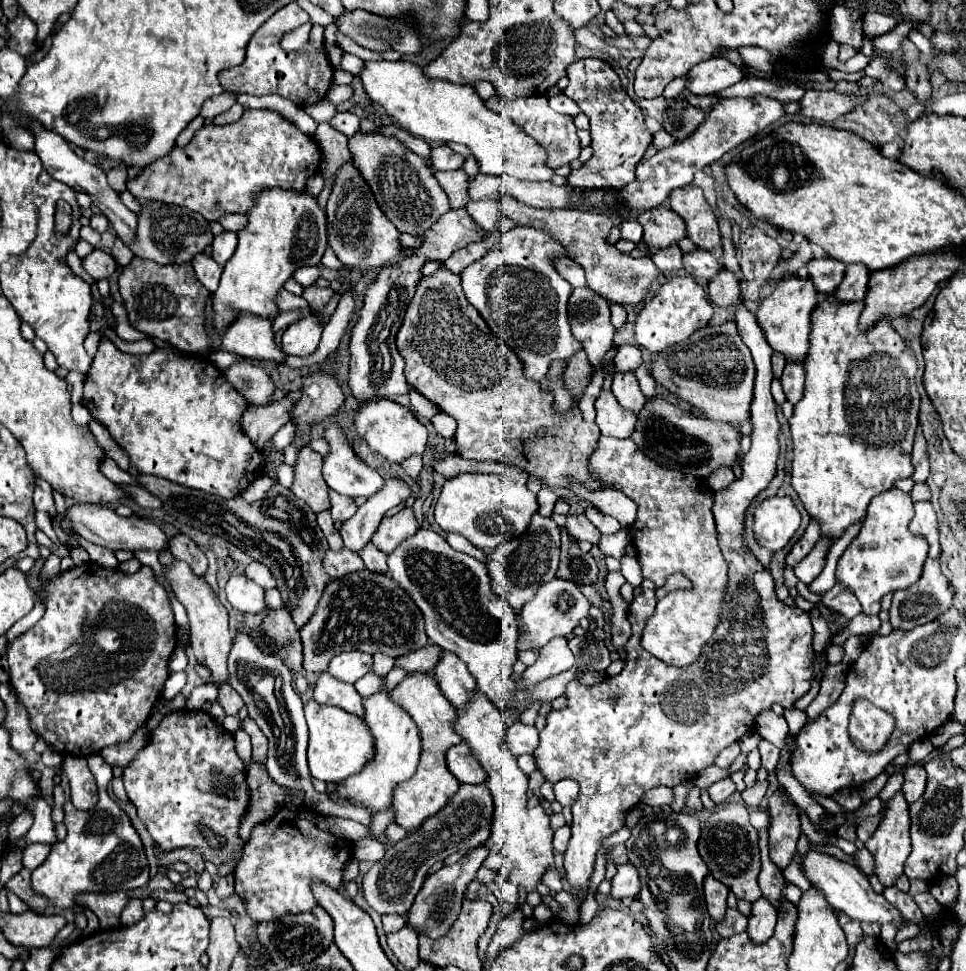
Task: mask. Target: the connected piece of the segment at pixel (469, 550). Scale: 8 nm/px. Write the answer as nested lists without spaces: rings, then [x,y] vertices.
[[[448,533],[446,536],[447,543],[455,550],[469,554],[477,560],[486,563],[486,555],[473,546],[465,537],[457,533]]]

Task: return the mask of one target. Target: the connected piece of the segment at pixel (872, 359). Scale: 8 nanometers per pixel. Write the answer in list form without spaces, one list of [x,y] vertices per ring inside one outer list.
[[[827,294],[819,300],[817,310],[813,310],[813,330],[809,334],[809,352],[807,352],[807,358],[803,362],[803,366],[805,366],[805,392],[803,392],[803,400],[795,406],[793,418],[789,420],[791,436],[793,436],[793,454],[795,454],[791,486],[797,490],[811,520],[815,520],[821,526],[821,538],[827,538],[829,544],[835,544],[835,540],[839,540],[849,526],[853,526],[865,518],[867,504],[875,494],[893,488],[893,484],[897,480],[909,478],[913,474],[911,450],[913,450],[913,438],[915,438],[915,428],[917,428],[917,412],[919,412],[919,394],[917,394],[917,386],[915,386],[917,362],[915,362],[911,350],[901,340],[901,336],[891,328],[889,320],[877,322],[877,326],[873,326],[873,330],[861,330],[857,326],[857,318],[861,316],[861,306],[863,306],[863,302],[837,302],[835,294]]]

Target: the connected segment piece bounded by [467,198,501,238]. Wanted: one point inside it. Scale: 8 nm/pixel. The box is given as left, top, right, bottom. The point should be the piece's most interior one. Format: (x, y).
(486, 213)

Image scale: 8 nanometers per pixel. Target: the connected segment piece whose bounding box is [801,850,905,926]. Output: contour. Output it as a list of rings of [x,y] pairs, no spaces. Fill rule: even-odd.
[[[807,850],[805,854],[801,854],[801,870],[807,876],[807,880],[811,882],[813,888],[817,888],[819,892],[825,894],[825,900],[833,906],[843,910],[851,920],[859,920],[859,922],[895,922],[897,926],[901,926],[905,922],[905,918],[899,914],[899,910],[895,910],[881,894],[877,894],[867,876],[861,874],[857,868],[837,860],[835,856],[829,856],[821,850]]]

